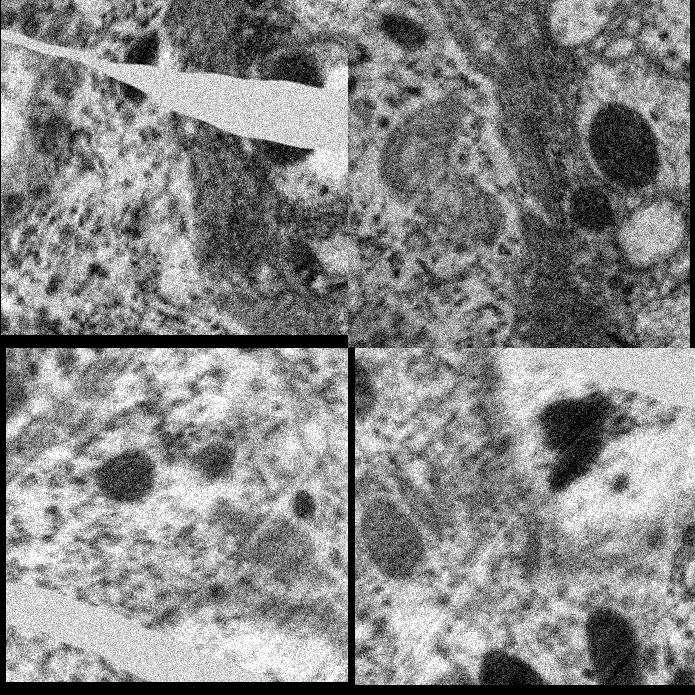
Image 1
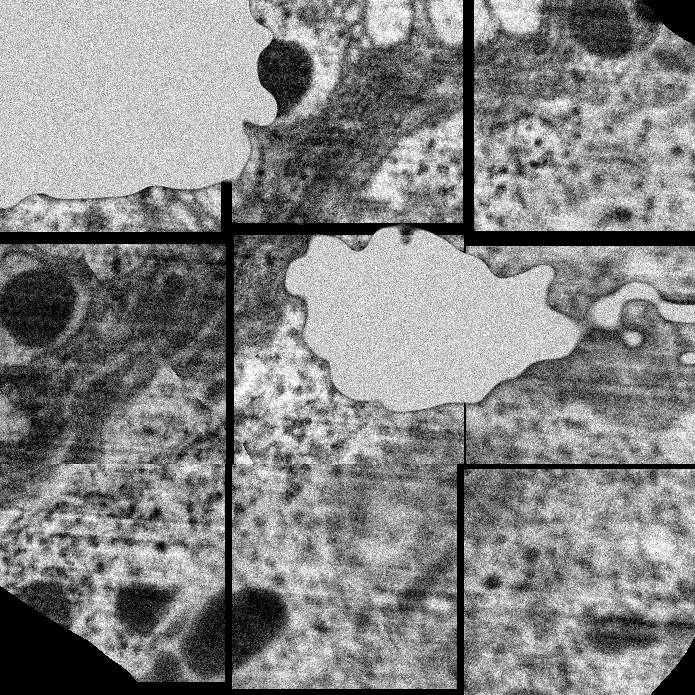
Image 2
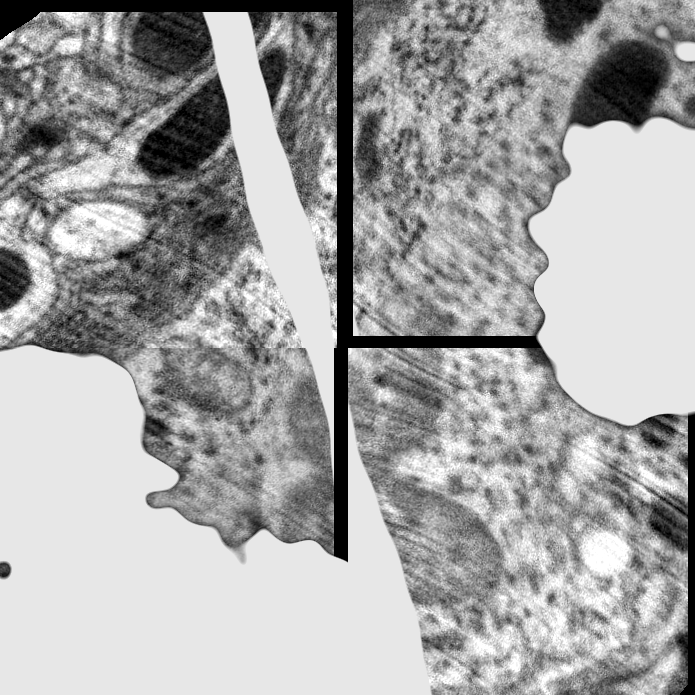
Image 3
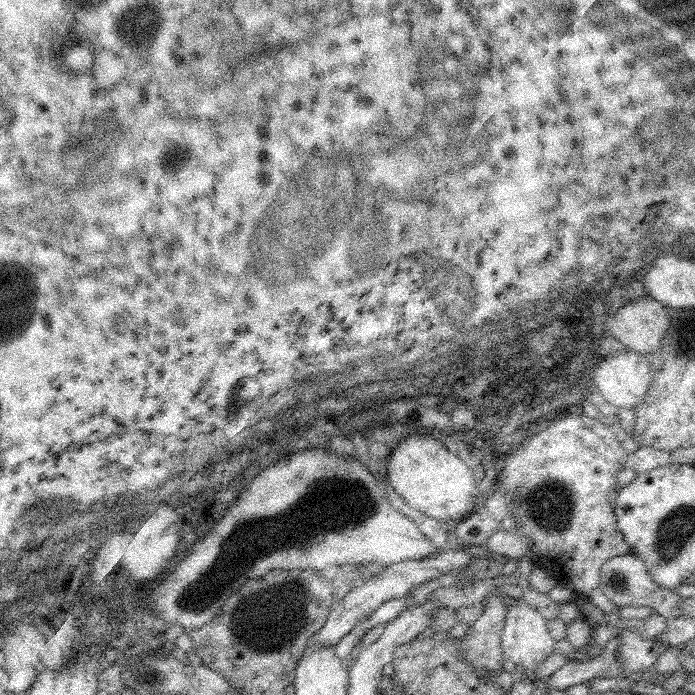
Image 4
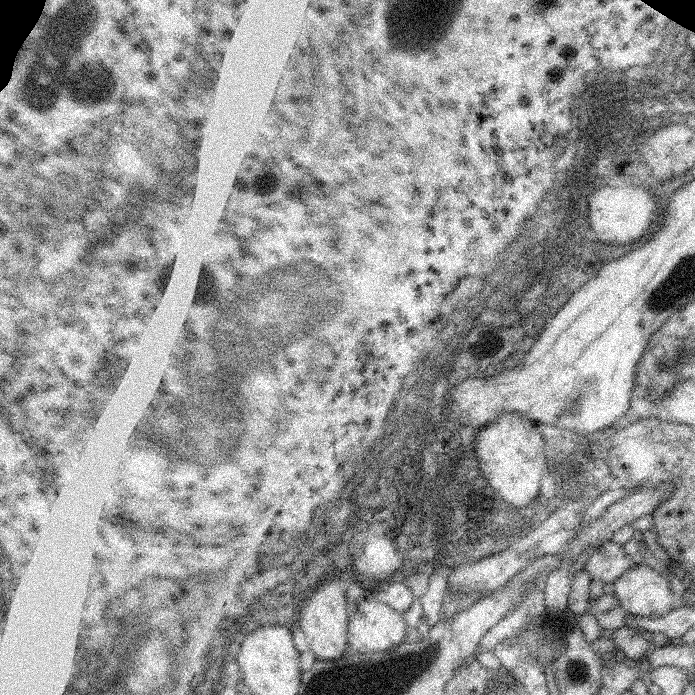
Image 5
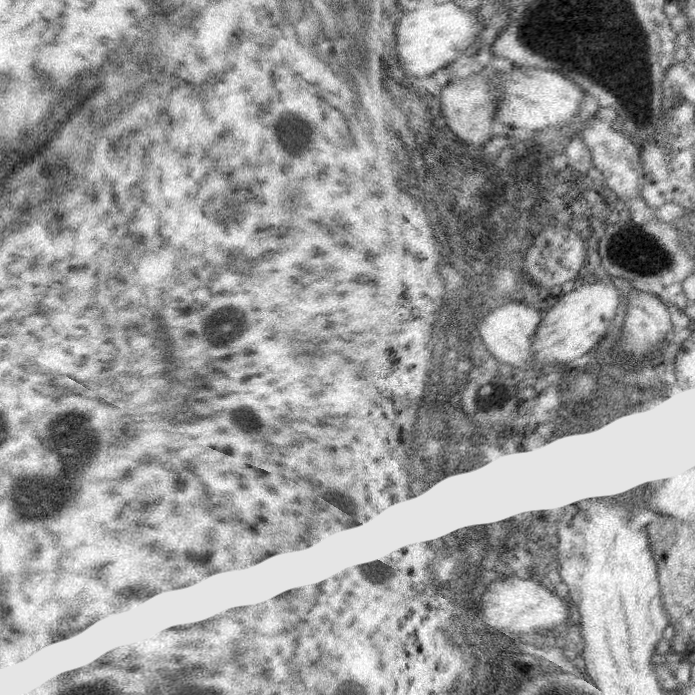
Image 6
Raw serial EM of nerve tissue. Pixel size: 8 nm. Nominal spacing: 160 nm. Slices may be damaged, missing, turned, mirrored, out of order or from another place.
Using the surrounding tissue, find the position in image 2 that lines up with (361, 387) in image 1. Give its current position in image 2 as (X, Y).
(634, 618)

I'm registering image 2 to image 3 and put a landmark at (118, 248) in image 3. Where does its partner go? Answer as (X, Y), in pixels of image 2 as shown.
(265, 199)

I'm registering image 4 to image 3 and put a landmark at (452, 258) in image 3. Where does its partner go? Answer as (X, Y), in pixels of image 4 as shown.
(208, 295)

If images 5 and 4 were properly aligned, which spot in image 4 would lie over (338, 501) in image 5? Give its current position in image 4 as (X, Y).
(495, 288)

